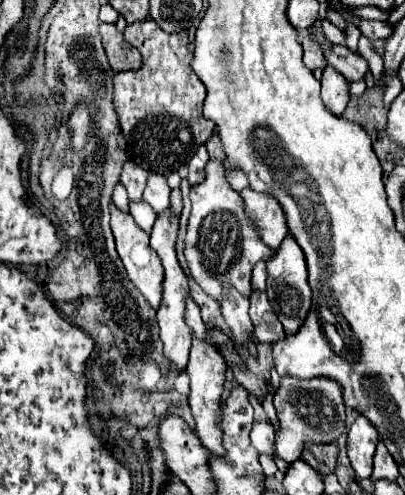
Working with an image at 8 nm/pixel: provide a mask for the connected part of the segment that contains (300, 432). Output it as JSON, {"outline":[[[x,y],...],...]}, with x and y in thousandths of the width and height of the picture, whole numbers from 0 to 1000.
{"outline":[[[704,760],[694,764],[694,780],[674,800],[674,816],[694,853],[689,893],[679,893],[684,921],[714,937],[738,925],[753,893],[827,893],[852,865],[852,816],[842,804],[842,784],[822,768],[738,768]]]}

